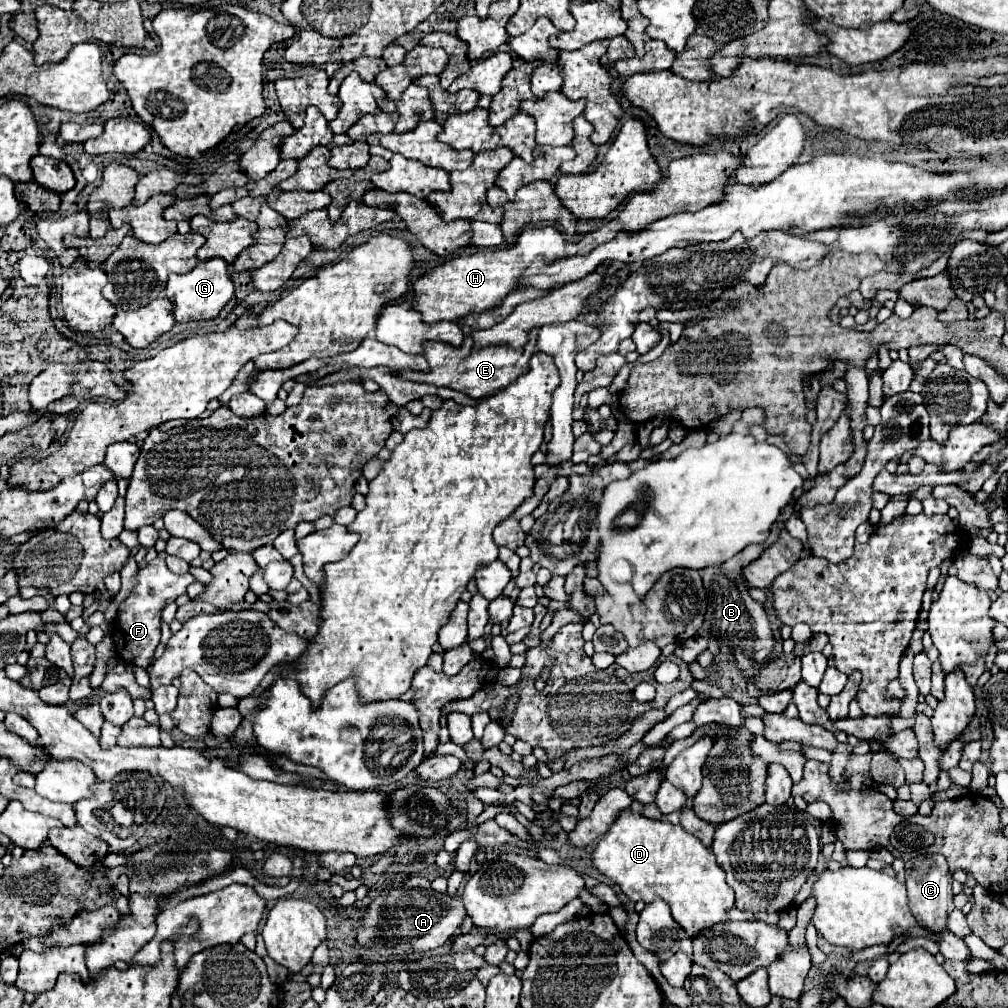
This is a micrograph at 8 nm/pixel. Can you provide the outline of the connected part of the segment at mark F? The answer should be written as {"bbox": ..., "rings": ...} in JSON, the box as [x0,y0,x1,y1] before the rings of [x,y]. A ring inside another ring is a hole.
{"bbox":[111,558,195,668],"rings":[[[155,558],[153,562],[149,562],[145,568],[141,568],[137,572],[137,584],[131,590],[131,594],[117,606],[117,628],[113,628],[111,638],[115,642],[115,650],[119,654],[119,658],[127,664],[133,666],[141,666],[147,668],[153,660],[155,648],[159,644],[159,622],[161,622],[161,610],[165,604],[175,602],[177,596],[185,594],[187,586],[195,582],[195,578],[191,574],[173,574],[165,560]]]}

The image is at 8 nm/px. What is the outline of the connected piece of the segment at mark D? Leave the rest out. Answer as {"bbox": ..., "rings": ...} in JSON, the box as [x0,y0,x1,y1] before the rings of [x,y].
{"bbox":[593,810,735,938],"rings":[[[623,810],[597,844],[593,864],[601,874],[619,884],[631,902],[665,900],[675,922],[691,938],[717,922],[729,920],[727,910],[733,908],[735,900],[733,890],[725,882],[725,870],[715,862],[715,854],[681,826]]]}

